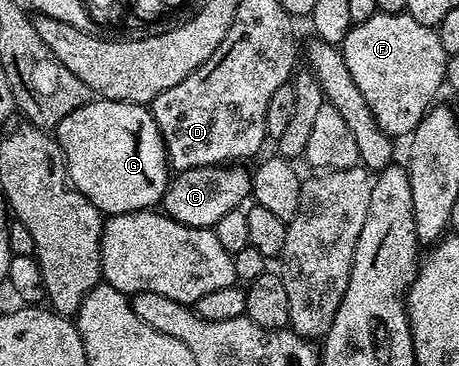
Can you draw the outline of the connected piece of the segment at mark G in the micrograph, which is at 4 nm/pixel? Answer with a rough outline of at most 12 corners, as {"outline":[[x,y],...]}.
{"outline":[[93,99],[57,140],[100,213],[162,202],[167,148],[147,105]]}

